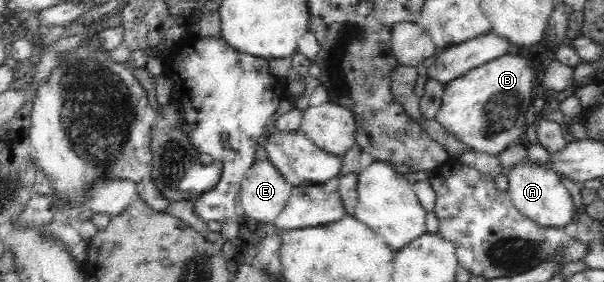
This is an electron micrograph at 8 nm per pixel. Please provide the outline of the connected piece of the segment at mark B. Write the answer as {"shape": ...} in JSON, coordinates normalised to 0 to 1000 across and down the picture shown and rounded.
{"shape":[[[849,191],[786,234],[738,298],[722,426],[783,535],[821,553],[856,504],[869,461],[869,404],[886,362],[882,266],[873,213]]]}

